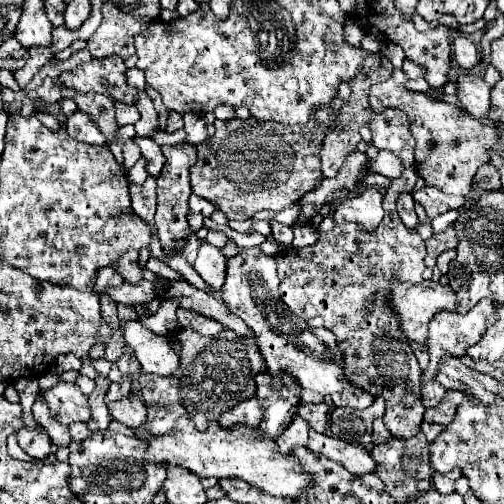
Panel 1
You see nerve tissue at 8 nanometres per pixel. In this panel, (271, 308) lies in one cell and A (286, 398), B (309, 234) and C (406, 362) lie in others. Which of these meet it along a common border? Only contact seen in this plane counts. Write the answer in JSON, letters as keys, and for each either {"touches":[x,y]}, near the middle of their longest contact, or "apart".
{"A":{"touches":[284,375]},"B":"apart","C":{"touches":[280,295]}}

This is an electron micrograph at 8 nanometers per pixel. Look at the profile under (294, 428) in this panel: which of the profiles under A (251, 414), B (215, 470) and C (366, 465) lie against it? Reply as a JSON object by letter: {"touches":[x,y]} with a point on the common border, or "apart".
{"A":"apart","B":{"touches":[279,450]},"C":{"touches":[308,436]}}

